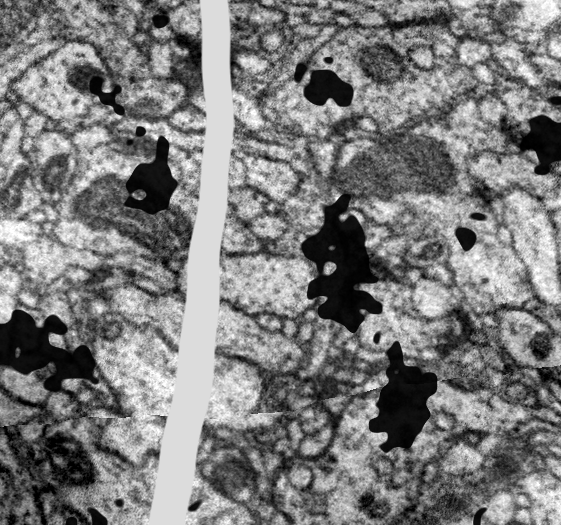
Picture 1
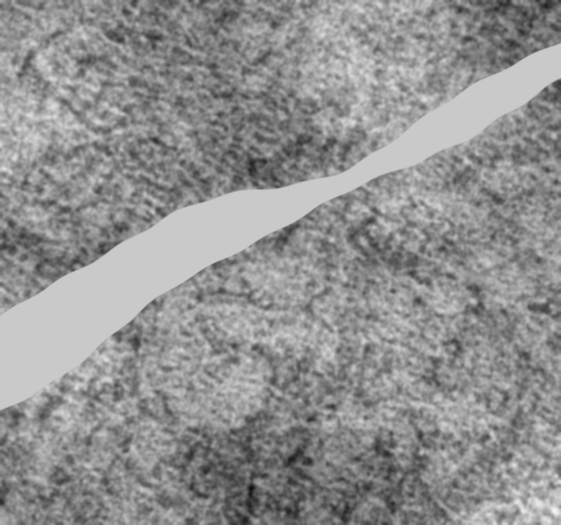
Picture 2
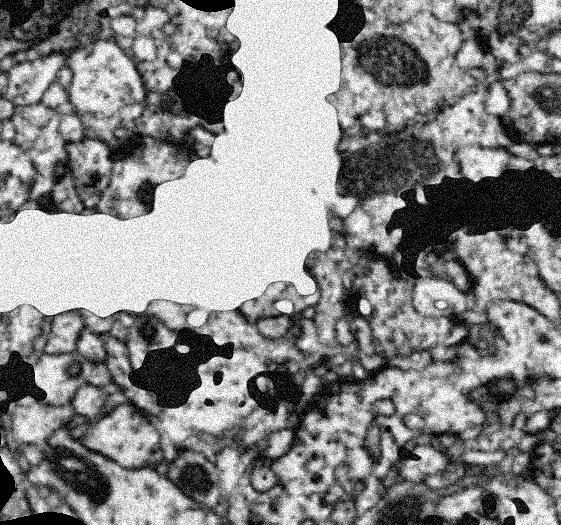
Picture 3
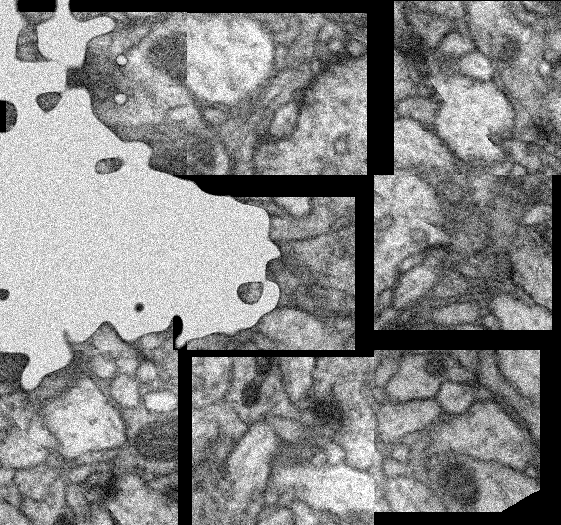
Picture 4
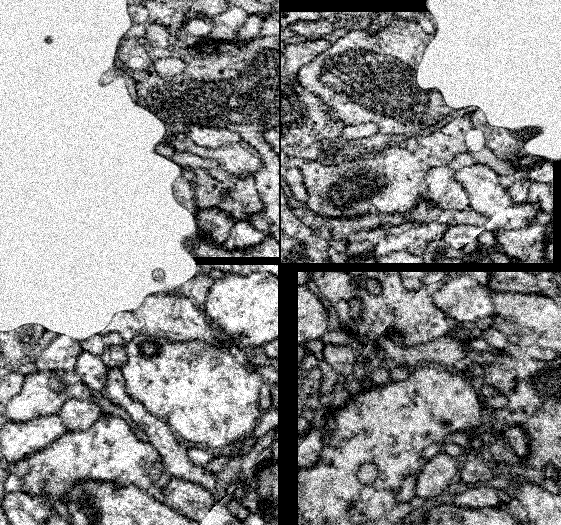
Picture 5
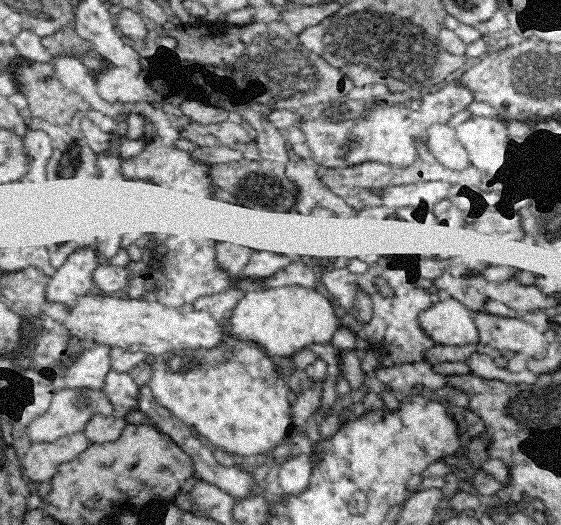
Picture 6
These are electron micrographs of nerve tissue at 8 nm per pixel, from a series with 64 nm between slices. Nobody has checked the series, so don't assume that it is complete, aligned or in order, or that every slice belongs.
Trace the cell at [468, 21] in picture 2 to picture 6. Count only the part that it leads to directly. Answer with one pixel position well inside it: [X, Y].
[449, 39]

